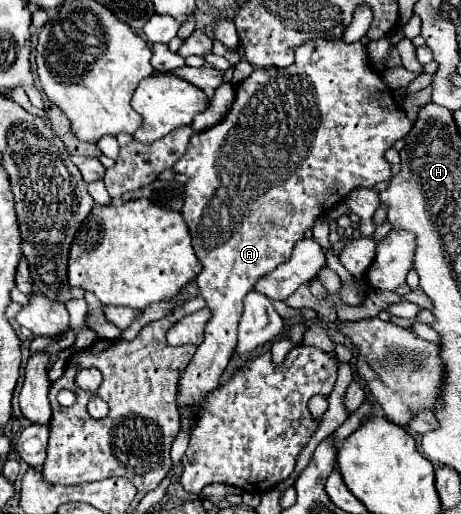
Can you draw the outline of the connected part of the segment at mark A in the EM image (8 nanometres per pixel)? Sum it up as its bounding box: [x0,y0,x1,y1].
[173,40,411,416]

